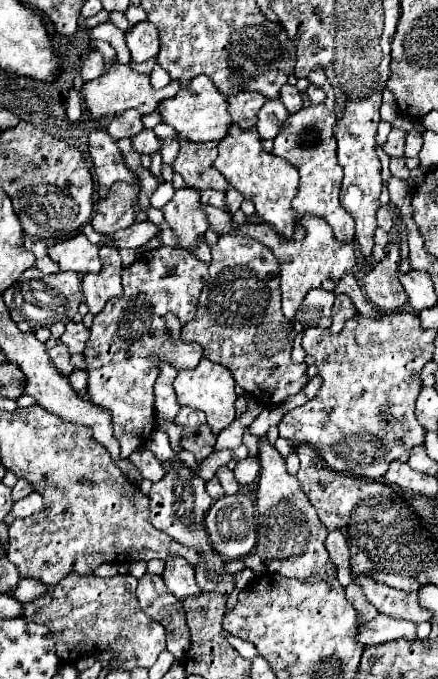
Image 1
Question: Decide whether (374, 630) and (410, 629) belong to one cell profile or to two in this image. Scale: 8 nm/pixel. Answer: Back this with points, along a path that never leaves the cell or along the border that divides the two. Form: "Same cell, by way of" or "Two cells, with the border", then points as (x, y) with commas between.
Same cell, by way of (391, 630)

